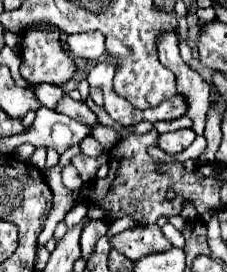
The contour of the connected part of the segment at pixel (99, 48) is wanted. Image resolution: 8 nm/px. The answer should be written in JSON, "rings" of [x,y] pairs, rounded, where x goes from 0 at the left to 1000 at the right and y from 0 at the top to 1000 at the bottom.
{"rings":[[[436,114],[313,129],[313,136],[295,136],[295,173],[322,210],[445,217],[463,195],[463,136]]]}

